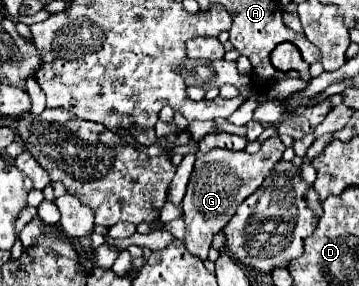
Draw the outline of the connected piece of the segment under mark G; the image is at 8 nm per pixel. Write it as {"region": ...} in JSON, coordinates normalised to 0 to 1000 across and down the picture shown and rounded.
{"region":[[[755,476],[727,503],[727,524],[716,538],[688,538],[682,524],[616,524],[599,517],[577,538],[549,538],[549,566],[532,608],[532,629],[521,643],[521,678],[504,706],[510,727],[510,769],[521,783],[521,818],[515,818],[515,867],[577,909],[582,867],[588,867],[588,832],[649,762],[660,720],[699,685],[727,636],[760,601],[760,580],[783,559],[794,524],[794,503],[783,497],[777,476]]]}

